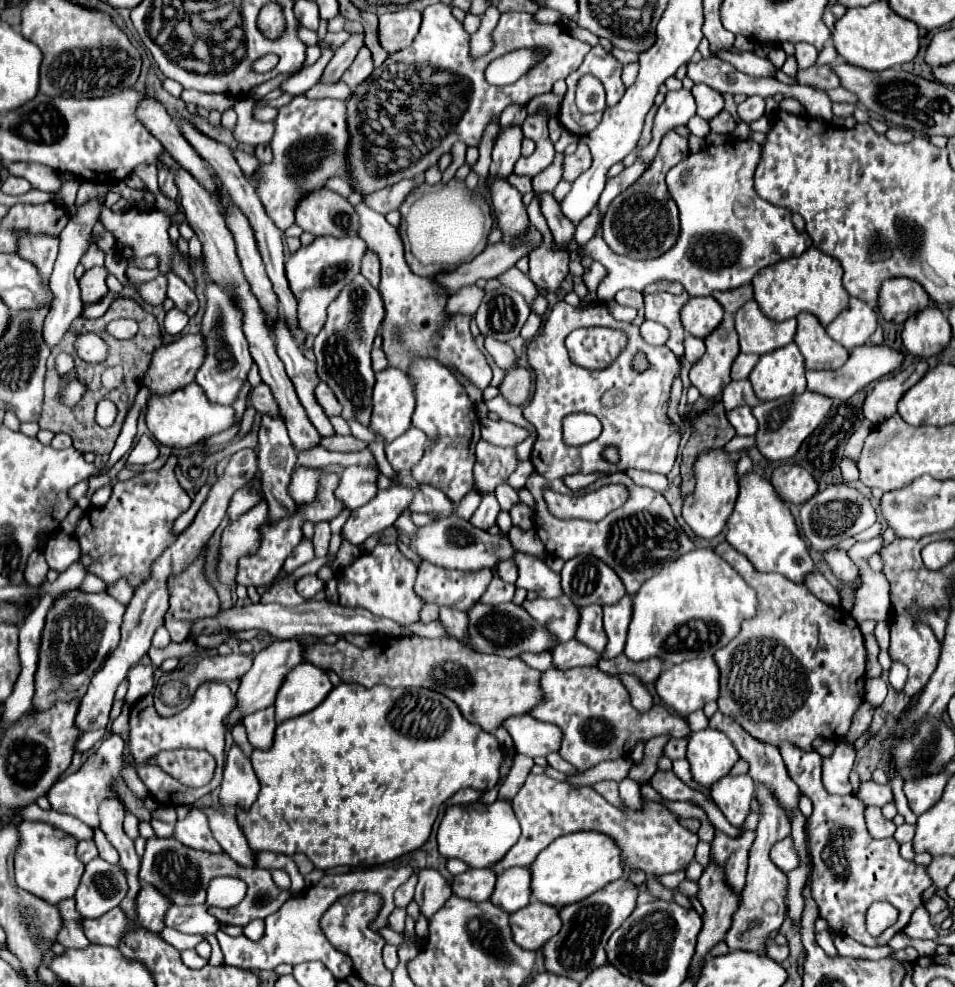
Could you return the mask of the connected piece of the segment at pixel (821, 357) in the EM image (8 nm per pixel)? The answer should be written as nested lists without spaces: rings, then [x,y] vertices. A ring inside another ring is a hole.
[[[801,313],[797,321],[799,325],[797,325],[795,343],[805,357],[807,369],[833,371],[847,361],[849,351],[825,333],[825,327],[817,321],[815,315]]]

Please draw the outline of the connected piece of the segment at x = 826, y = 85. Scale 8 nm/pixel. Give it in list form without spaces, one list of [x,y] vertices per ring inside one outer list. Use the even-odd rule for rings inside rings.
[[[813,65],[809,69],[797,71],[795,81],[799,85],[811,85],[811,87],[817,87],[817,89],[835,89],[835,87],[839,87],[837,75],[833,75],[833,71],[829,67],[823,67],[823,65]]]

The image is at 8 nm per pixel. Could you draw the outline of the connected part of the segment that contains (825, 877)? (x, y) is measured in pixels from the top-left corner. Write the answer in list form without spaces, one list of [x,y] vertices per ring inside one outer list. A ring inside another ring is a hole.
[[[787,741],[785,745],[779,745],[779,751],[789,777],[797,783],[801,793],[813,801],[813,813],[807,817],[807,835],[813,857],[809,889],[819,905],[821,917],[833,931],[849,935],[863,945],[885,945],[895,933],[903,931],[913,911],[923,903],[921,891],[931,885],[925,867],[919,867],[913,861],[905,861],[899,855],[899,843],[893,837],[877,841],[867,833],[863,801],[853,795],[837,797],[825,791],[821,783],[821,755],[817,751],[797,749],[797,745],[789,745]],[[869,899],[887,901],[899,911],[897,921],[887,927],[879,939],[873,939],[865,929],[865,915],[873,905]]]

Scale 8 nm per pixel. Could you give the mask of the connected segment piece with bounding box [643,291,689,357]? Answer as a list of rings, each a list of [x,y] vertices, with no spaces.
[[[684,291],[681,295],[671,295],[671,293],[651,293],[643,295],[645,297],[645,319],[663,323],[669,331],[671,337],[667,341],[667,347],[677,355],[683,357],[683,339],[685,339],[685,329],[681,325],[679,313],[689,299],[689,295]]]

